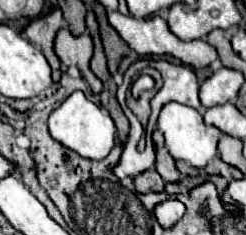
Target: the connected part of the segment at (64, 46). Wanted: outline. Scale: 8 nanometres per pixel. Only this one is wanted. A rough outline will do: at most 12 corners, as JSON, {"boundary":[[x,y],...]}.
{"boundary":[[68,26],[56,36],[64,66],[78,66],[94,94],[102,82],[90,70],[92,38],[72,36]]}

